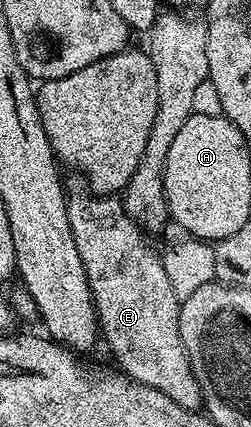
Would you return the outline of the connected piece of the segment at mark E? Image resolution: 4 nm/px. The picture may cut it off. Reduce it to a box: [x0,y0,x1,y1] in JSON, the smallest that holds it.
[68,186,204,410]

